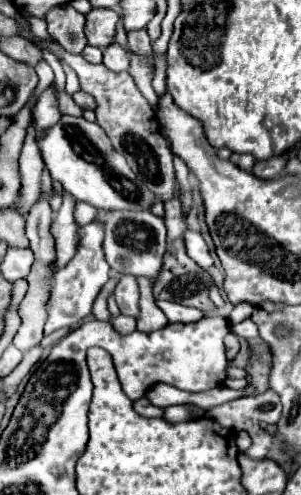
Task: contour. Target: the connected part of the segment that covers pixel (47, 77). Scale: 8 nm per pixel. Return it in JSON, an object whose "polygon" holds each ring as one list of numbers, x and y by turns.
{"polygon":[[41,59,34,68,36,73,38,73,38,77,40,77,40,83,36,87,36,91,40,95,46,89,46,85,50,85,54,81,54,73,52,73,52,69,50,69,50,66,44,59]]}

